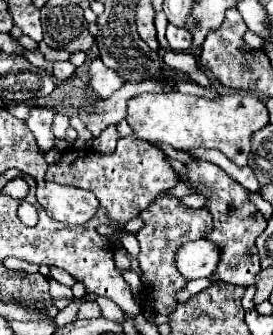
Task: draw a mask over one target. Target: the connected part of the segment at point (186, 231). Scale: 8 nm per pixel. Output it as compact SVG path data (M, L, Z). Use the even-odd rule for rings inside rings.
M166 193L156 197L156 201L150 207L146 207L140 217L144 219L146 225L136 233L136 239L140 243L138 263L142 273L154 285L152 289L148 289L142 307L152 309L160 315L170 315L172 309L178 305L176 293L186 285L186 281L182 281L182 277L178 277L178 271L174 269L174 249L178 249L178 245L184 245L186 241L202 239L212 229L212 217L210 213L206 213L204 207L188 209L176 197L168 197Z

